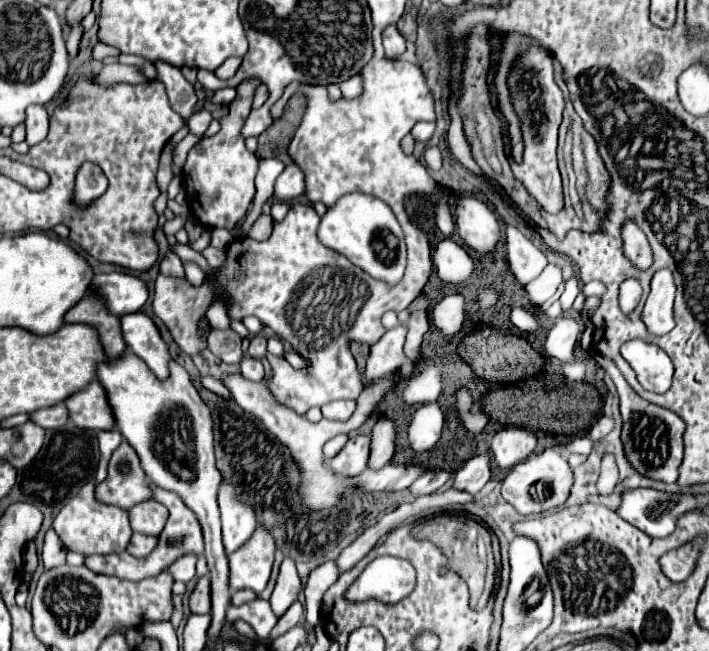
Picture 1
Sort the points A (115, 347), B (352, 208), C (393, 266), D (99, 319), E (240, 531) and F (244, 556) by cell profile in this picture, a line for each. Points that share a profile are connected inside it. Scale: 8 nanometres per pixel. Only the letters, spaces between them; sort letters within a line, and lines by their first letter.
A D
B C
E
F

